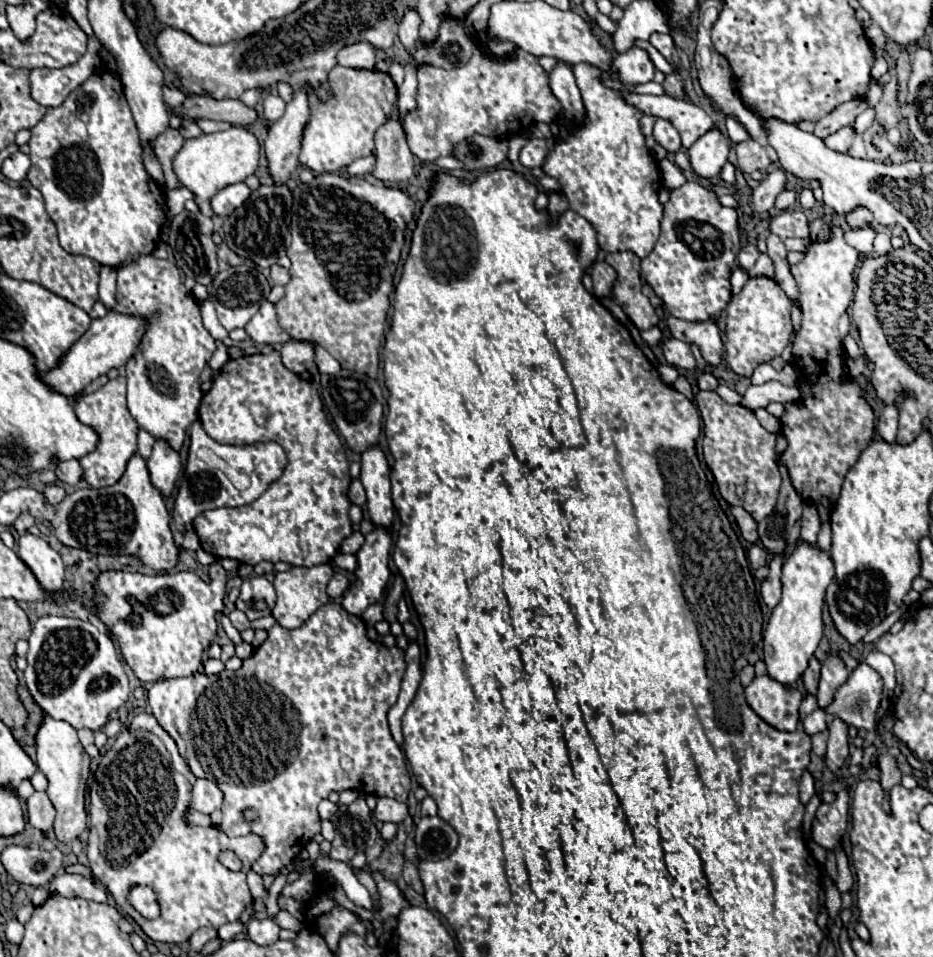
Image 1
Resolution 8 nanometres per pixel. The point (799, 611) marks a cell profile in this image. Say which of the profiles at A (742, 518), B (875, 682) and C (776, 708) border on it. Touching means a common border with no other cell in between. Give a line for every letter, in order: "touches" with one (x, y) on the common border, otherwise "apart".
A: apart
B: apart
C: touches (778, 681)

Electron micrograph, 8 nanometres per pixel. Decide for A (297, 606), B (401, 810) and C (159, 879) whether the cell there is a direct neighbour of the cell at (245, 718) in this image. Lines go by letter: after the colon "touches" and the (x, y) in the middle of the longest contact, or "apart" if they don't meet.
A: touches (304, 621)
B: touches (392, 797)
C: touches (175, 744)

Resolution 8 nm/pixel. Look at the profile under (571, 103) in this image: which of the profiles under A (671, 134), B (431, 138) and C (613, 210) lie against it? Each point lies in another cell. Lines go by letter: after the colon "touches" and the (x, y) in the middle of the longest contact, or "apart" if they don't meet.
A: apart
B: touches (552, 93)
C: touches (580, 96)

